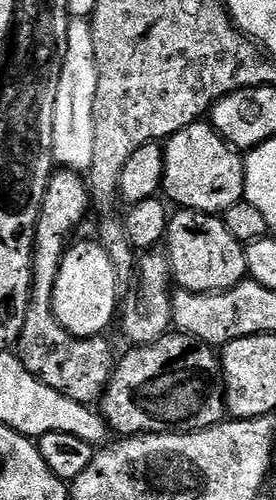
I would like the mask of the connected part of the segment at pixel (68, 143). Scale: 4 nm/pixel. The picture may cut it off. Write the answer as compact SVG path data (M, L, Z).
M72 19L68 24L68 52L64 54L64 74L56 98L56 116L54 117L54 137L52 154L61 168L84 173L88 163L94 161L94 93L98 89L98 73L94 61L94 37L90 34L88 19Z

